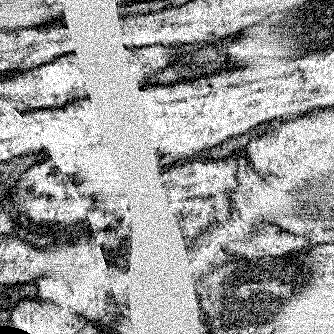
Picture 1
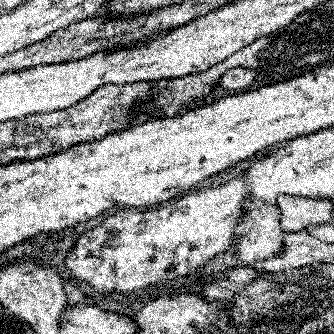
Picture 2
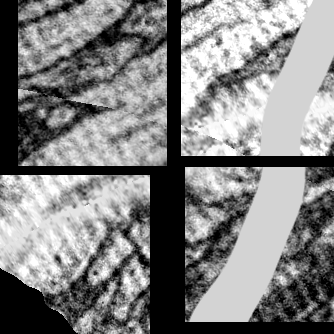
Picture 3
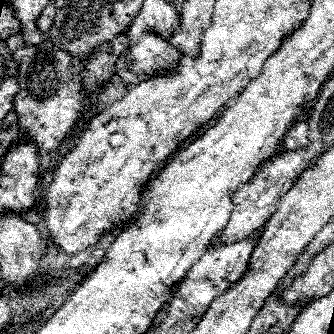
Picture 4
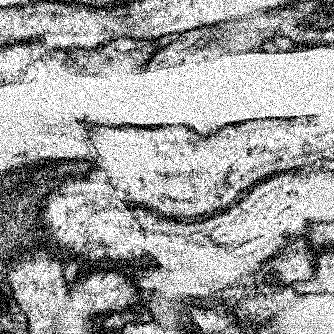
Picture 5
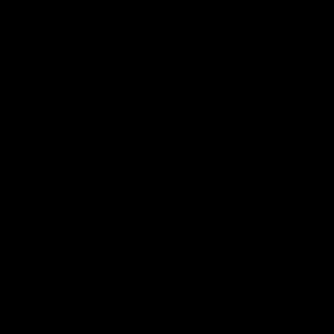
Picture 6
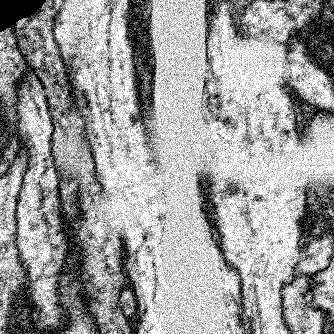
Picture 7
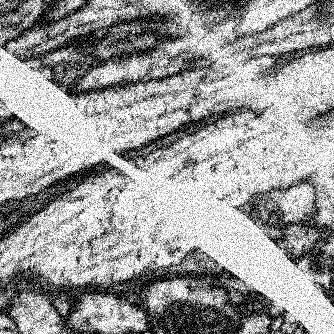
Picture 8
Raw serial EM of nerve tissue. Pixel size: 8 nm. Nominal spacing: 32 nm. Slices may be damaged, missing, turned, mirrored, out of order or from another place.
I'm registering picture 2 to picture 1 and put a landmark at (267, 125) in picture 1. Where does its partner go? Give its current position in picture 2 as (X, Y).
(279, 147)

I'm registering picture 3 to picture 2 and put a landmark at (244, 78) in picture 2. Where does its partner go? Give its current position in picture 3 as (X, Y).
(57, 118)

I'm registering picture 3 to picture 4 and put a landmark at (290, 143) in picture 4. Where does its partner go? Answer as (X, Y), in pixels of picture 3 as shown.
(69, 115)

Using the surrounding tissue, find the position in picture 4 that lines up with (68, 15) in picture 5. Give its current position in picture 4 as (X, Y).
(228, 333)

